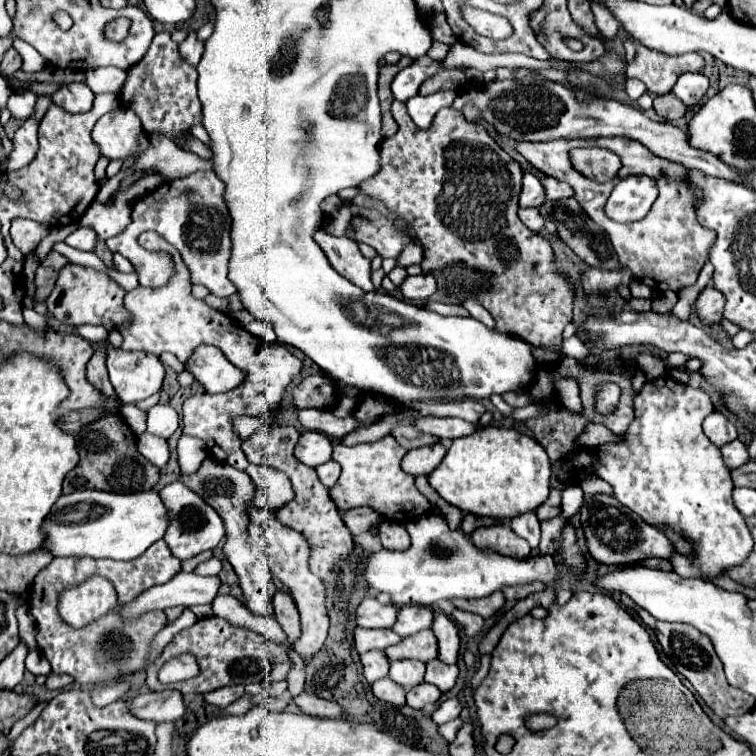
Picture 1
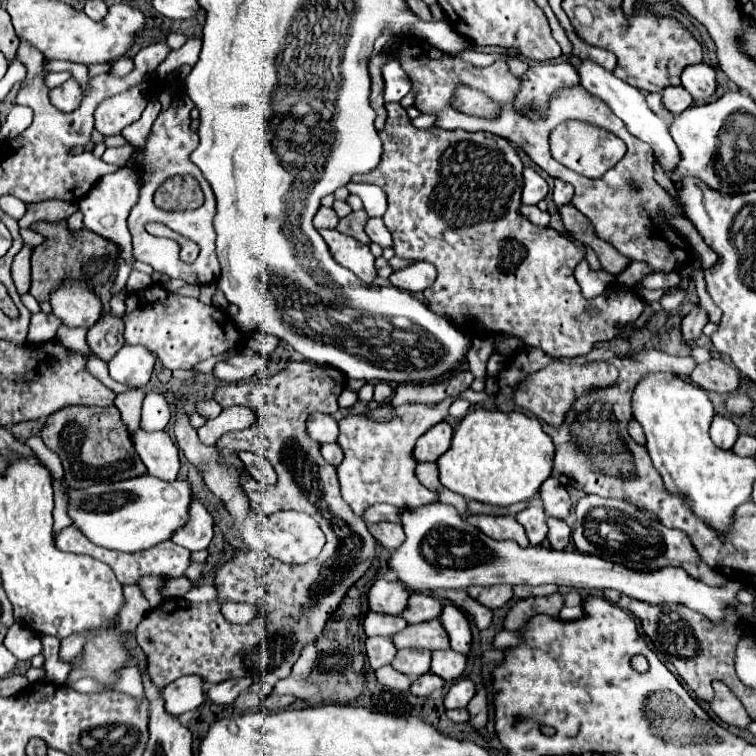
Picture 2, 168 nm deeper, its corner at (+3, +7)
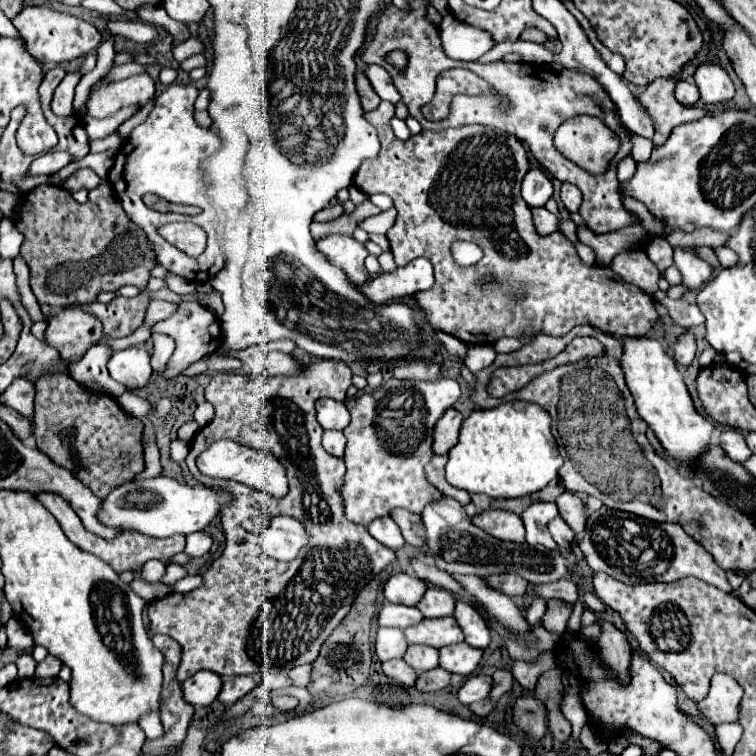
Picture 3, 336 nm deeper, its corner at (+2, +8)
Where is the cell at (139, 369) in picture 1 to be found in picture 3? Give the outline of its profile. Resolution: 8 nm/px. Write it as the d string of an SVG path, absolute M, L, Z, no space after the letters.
M127 348L121 352L115 352L109 362L109 374L115 382L123 384L127 390L137 390L143 388L153 370L151 370L151 358L143 348Z

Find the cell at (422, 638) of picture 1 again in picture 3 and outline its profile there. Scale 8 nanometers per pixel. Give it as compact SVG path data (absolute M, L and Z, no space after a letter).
M453 616L445 618L429 618L421 620L415 626L405 630L407 644L427 644L433 648L443 648L449 644L457 644L463 640L463 632L459 630Z

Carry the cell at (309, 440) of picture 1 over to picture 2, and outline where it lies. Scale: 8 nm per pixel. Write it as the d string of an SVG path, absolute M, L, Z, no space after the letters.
M314 413L308 419L308 433L312 439L316 439L320 445L334 443L338 439L338 421L332 415L326 413Z

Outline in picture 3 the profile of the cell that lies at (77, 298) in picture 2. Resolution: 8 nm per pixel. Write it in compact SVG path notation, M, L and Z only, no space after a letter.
M67 306L49 318L47 342L55 346L65 360L85 354L99 338L103 338L103 324L87 310Z

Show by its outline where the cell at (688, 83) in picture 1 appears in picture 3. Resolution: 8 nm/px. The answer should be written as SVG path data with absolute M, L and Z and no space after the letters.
M699 64L693 72L693 80L699 88L701 102L715 104L715 102L727 102L735 94L735 86L727 72L717 64Z

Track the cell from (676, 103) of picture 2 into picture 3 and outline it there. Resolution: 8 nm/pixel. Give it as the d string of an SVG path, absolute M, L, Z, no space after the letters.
M681 80L677 86L675 86L675 98L679 100L679 104L683 106L693 106L699 102L699 90L695 84L687 82L687 80Z

